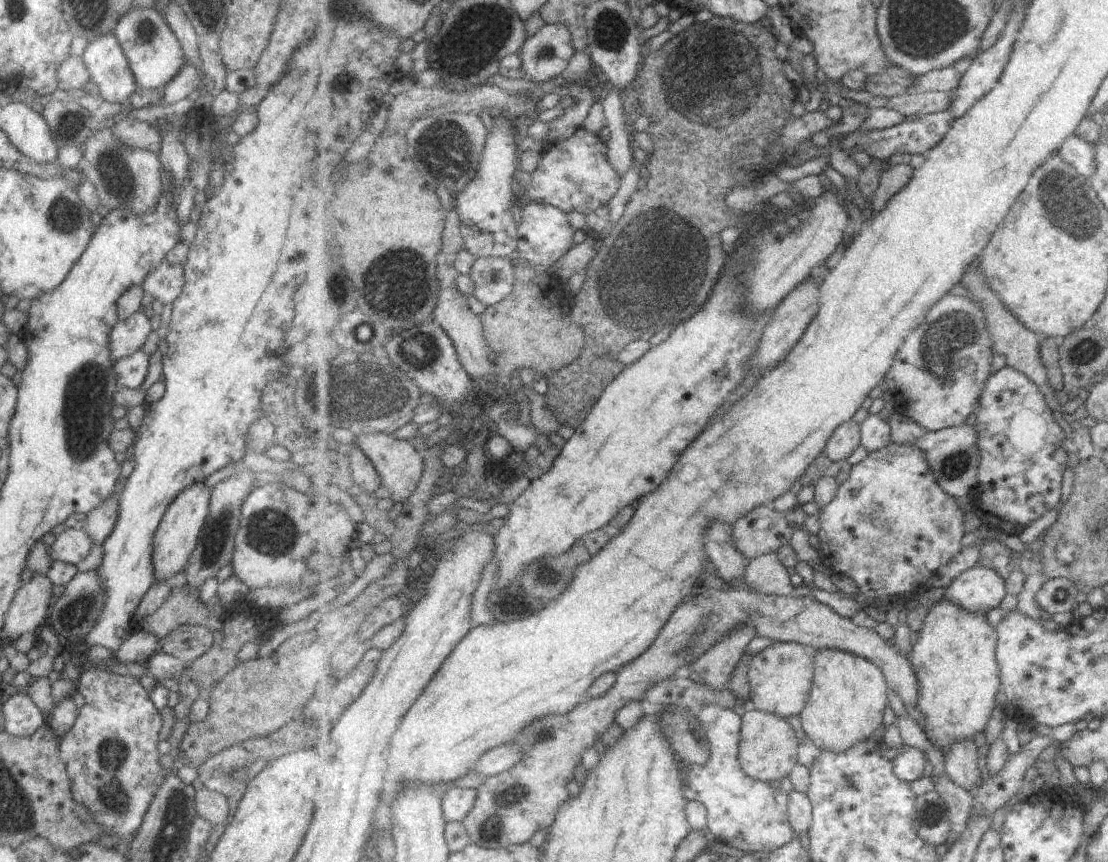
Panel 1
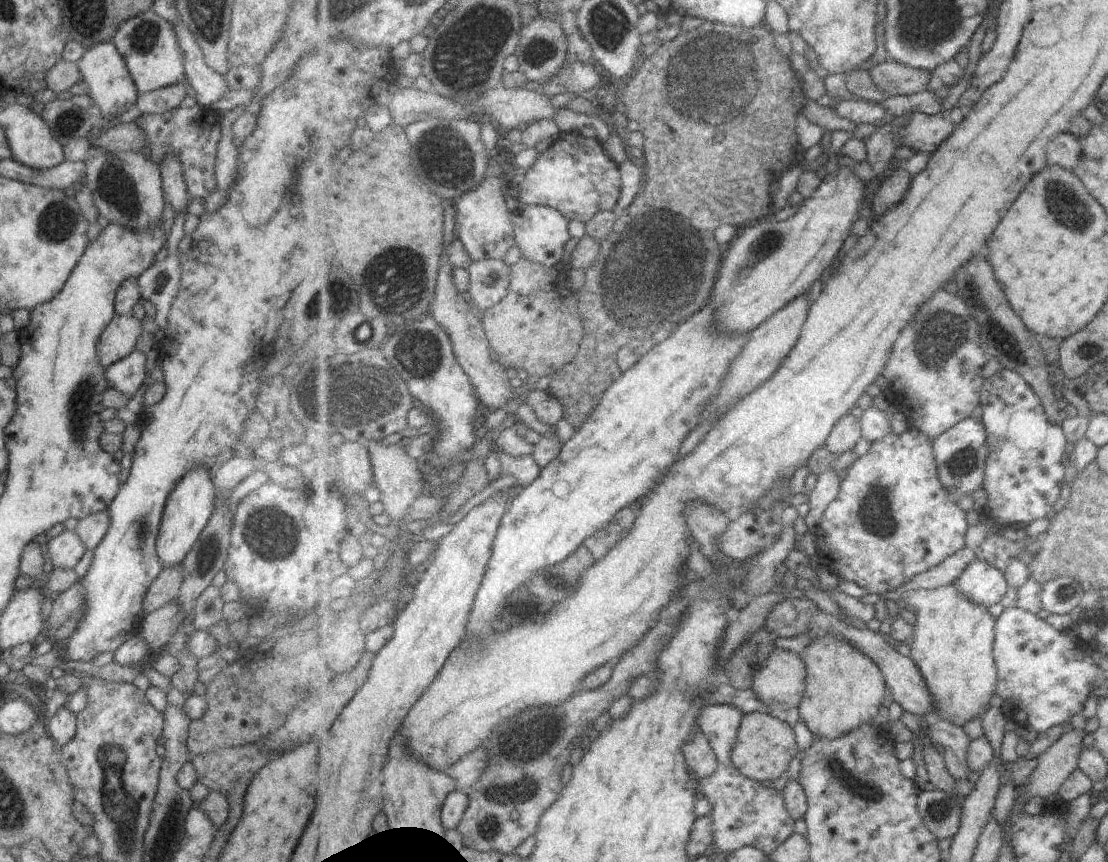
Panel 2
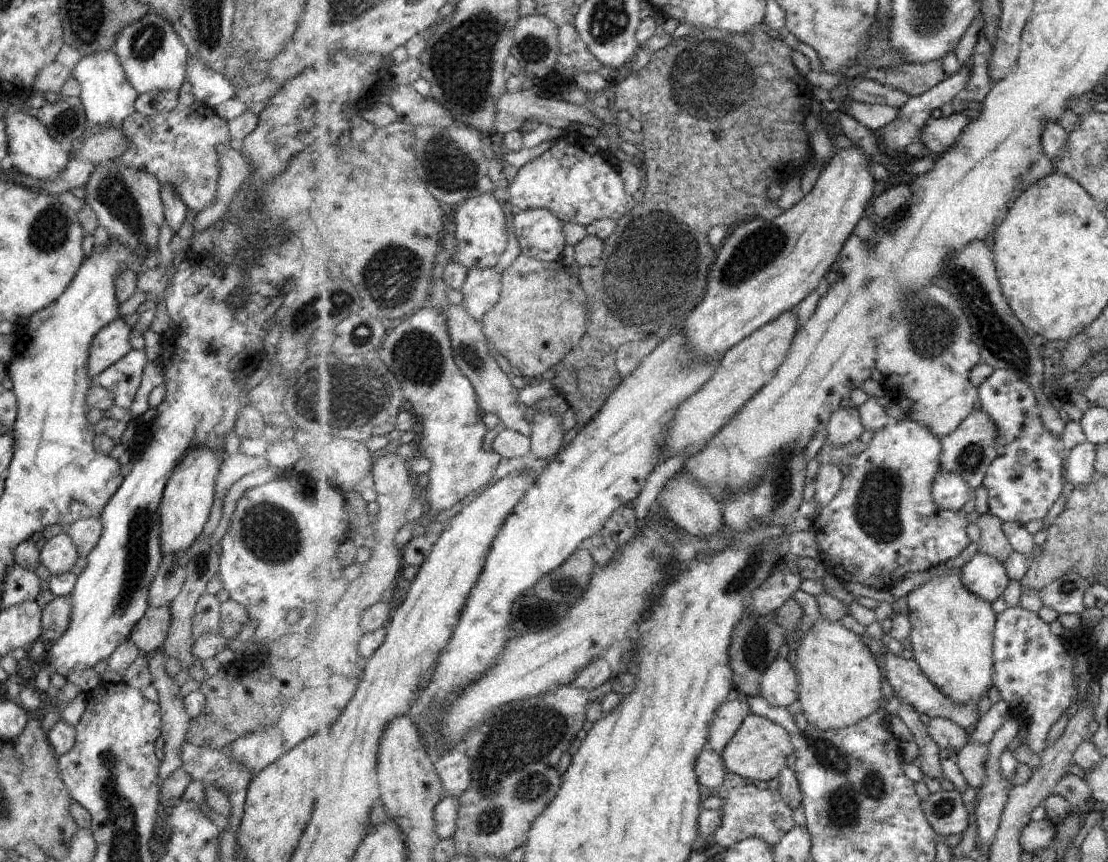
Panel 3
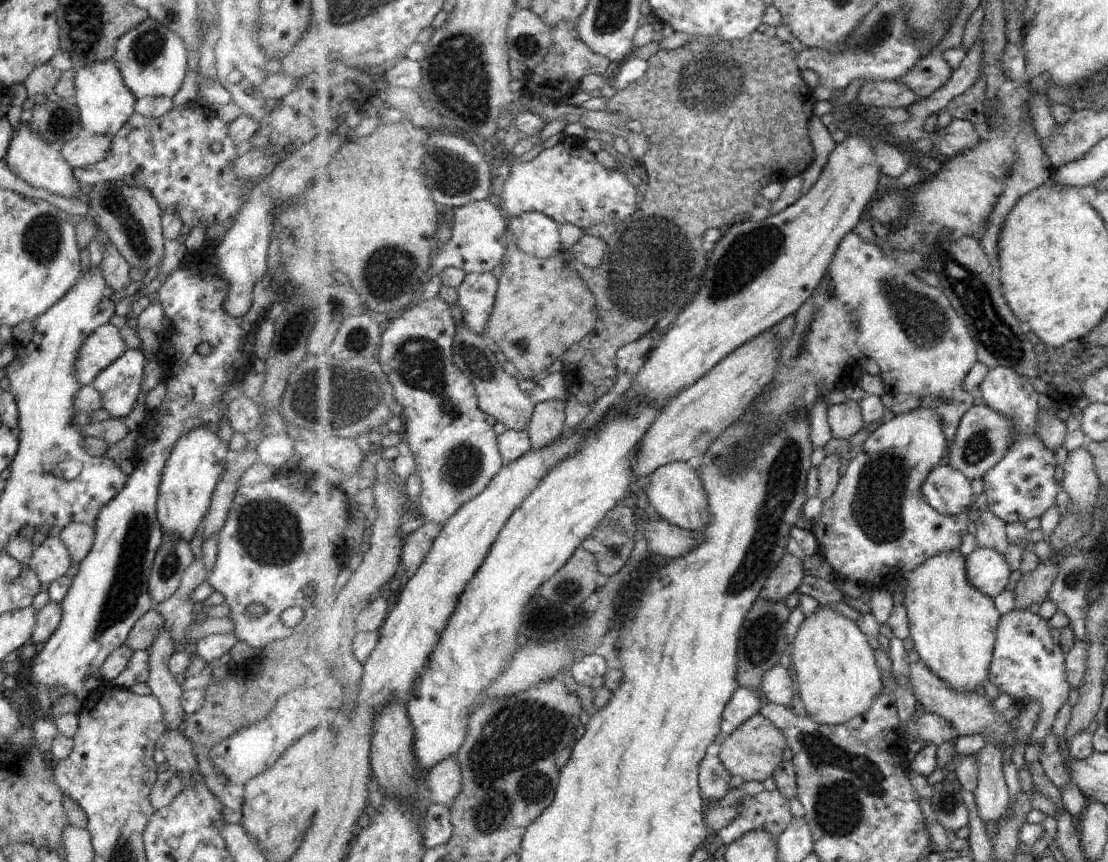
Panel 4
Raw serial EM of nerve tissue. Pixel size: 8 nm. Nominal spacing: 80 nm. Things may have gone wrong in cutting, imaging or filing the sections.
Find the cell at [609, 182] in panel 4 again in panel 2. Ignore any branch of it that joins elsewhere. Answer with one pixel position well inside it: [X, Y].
[576, 176]

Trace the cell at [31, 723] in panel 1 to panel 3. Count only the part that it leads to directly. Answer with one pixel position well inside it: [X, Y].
[9, 720]

